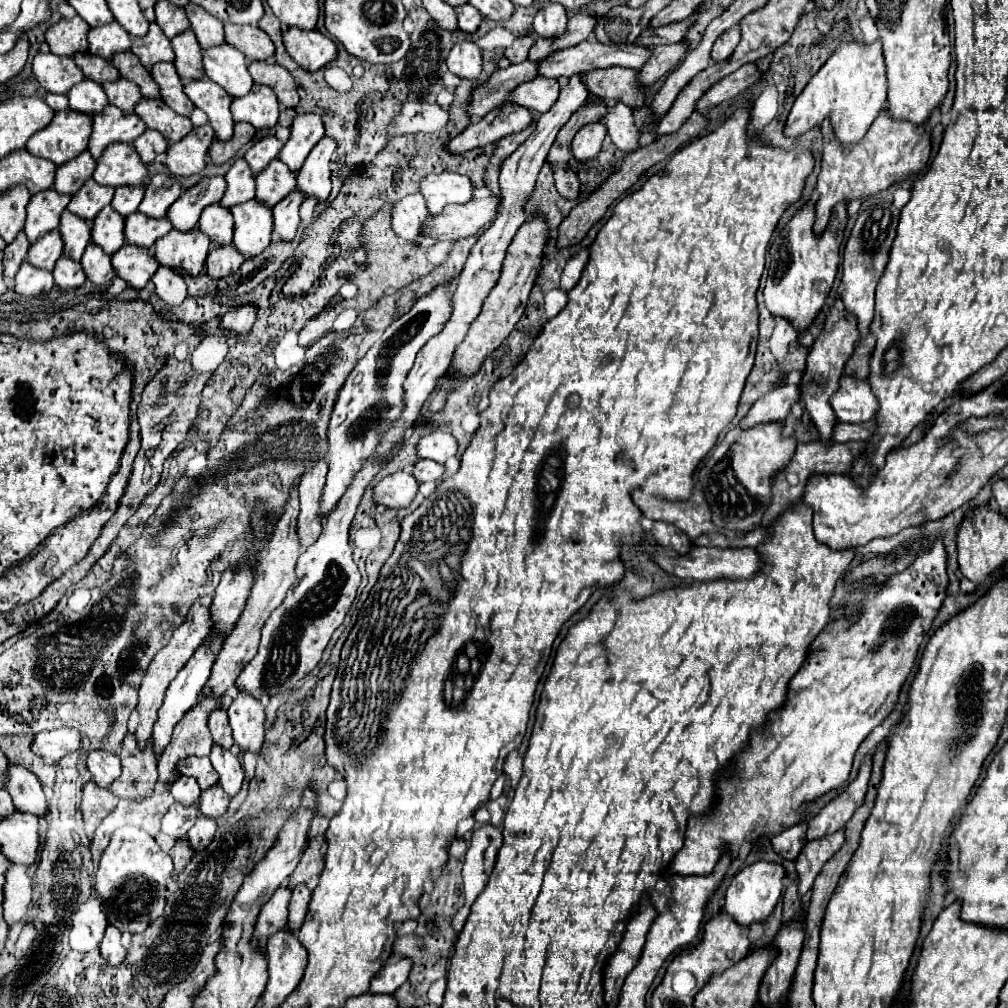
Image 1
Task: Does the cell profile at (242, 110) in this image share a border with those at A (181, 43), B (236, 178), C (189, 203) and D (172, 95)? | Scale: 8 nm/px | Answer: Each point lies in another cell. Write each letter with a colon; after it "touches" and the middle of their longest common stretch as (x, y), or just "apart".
A: apart
B: apart
C: apart
D: apart

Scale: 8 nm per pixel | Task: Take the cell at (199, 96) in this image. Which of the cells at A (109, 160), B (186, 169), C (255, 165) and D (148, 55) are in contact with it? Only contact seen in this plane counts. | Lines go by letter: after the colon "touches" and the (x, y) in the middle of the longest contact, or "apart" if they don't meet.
A: apart
B: touches (213, 130)
C: apart
D: apart

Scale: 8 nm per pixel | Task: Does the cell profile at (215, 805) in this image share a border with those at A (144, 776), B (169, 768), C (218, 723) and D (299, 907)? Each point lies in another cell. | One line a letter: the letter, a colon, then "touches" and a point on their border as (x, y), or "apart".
A: apart
B: apart
C: apart
D: apart

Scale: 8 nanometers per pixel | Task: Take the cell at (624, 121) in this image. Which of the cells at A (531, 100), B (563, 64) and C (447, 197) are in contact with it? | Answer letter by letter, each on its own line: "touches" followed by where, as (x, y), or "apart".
A: apart
B: apart
C: apart

